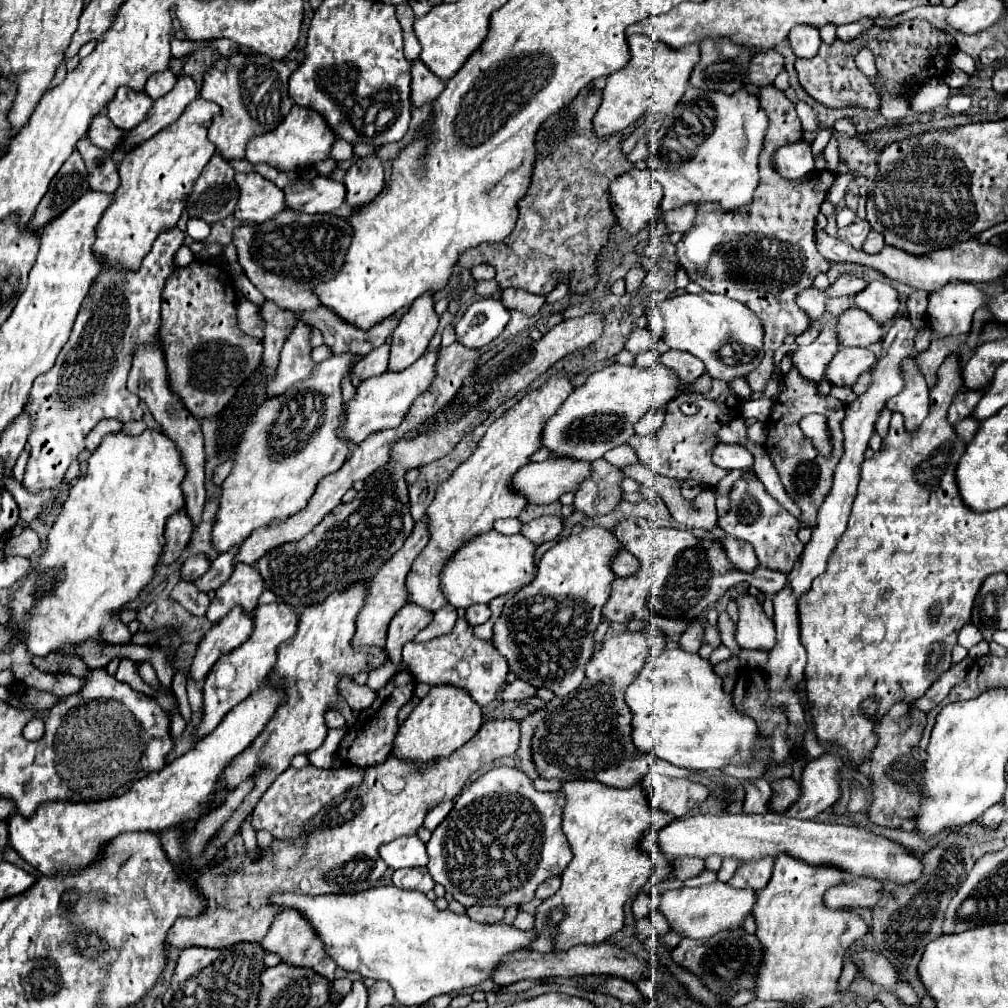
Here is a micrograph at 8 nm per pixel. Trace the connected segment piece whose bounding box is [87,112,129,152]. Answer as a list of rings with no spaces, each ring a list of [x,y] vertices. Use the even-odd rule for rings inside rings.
[[[101,112],[101,114],[97,114],[97,118],[93,118],[91,130],[89,130],[87,136],[95,146],[99,146],[107,152],[115,152],[123,146],[125,134],[129,134],[129,132],[119,130],[117,126],[113,126],[113,122],[107,118],[107,114]]]

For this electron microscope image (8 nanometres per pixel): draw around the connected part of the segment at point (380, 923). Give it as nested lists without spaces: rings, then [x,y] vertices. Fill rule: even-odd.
[[[397,886],[369,888],[359,894],[275,894],[271,902],[305,914],[339,968],[389,982],[403,1006],[425,1004],[435,996],[493,980],[503,956],[529,950],[537,940],[533,930],[525,932],[505,922],[479,924],[467,914],[437,910],[425,894]]]

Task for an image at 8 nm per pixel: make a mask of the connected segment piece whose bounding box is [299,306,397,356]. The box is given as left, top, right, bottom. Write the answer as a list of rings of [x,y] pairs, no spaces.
[[[321,306],[321,310],[315,310],[315,312],[299,314],[299,322],[319,328],[325,336],[325,344],[333,350],[333,354],[353,352],[353,354],[361,354],[361,356],[365,356],[373,348],[385,344],[385,338],[397,326],[395,318],[387,318],[369,330],[361,330],[361,328],[353,326],[351,322],[339,318],[333,310],[325,308],[325,306]]]

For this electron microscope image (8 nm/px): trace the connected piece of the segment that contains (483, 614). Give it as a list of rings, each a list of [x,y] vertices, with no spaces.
[[[481,604],[469,606],[469,608],[467,608],[467,614],[465,614],[465,618],[467,618],[467,622],[469,622],[471,626],[477,626],[477,624],[487,622],[489,616],[491,616],[491,610],[489,610],[487,606],[481,606]]]

